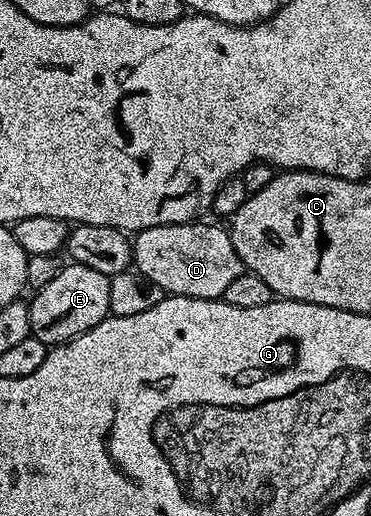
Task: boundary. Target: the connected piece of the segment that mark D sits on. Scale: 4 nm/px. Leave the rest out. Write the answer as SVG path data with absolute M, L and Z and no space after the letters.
M205 220L191 221L189 225L157 225L137 230L133 238L133 268L143 273L152 283L160 283L167 295L176 297L199 297L205 301L225 298L232 279L244 272L240 255L236 255L236 247L232 247L229 228L218 225L205 225Z

